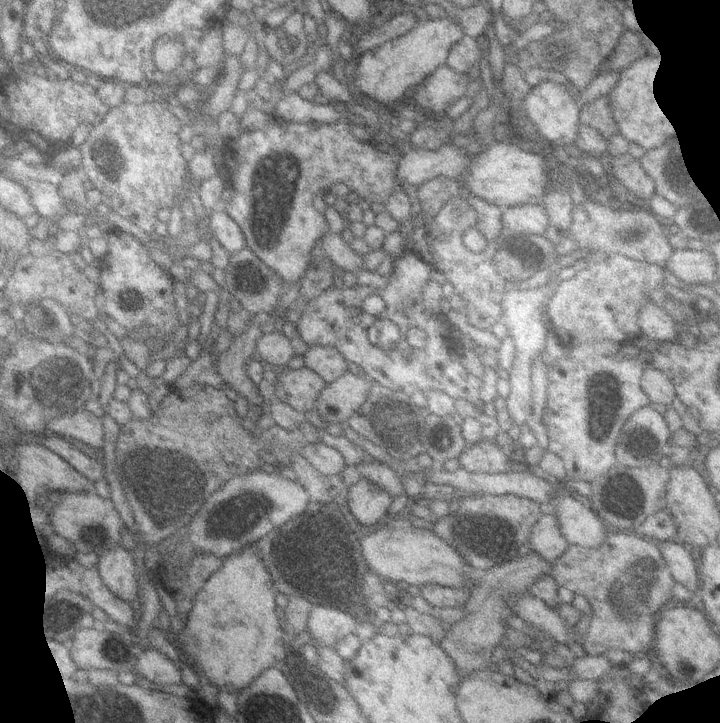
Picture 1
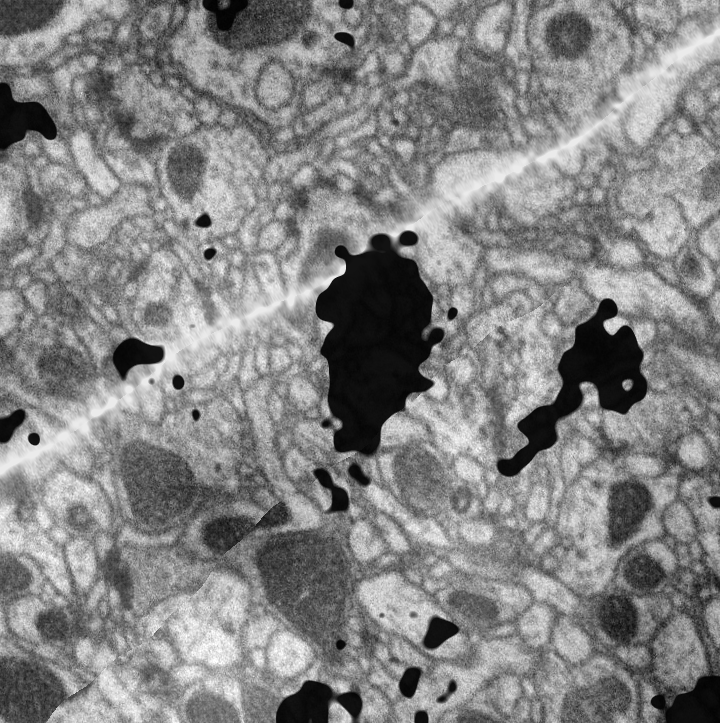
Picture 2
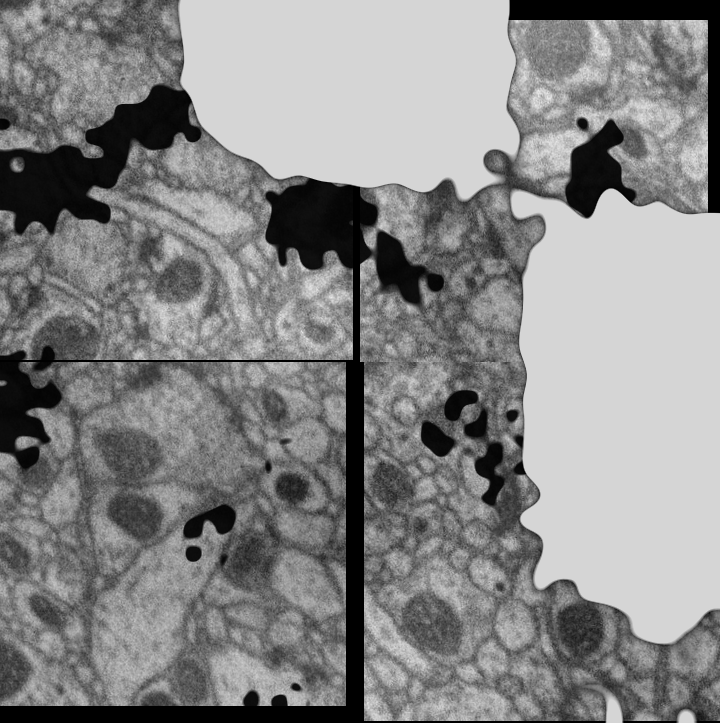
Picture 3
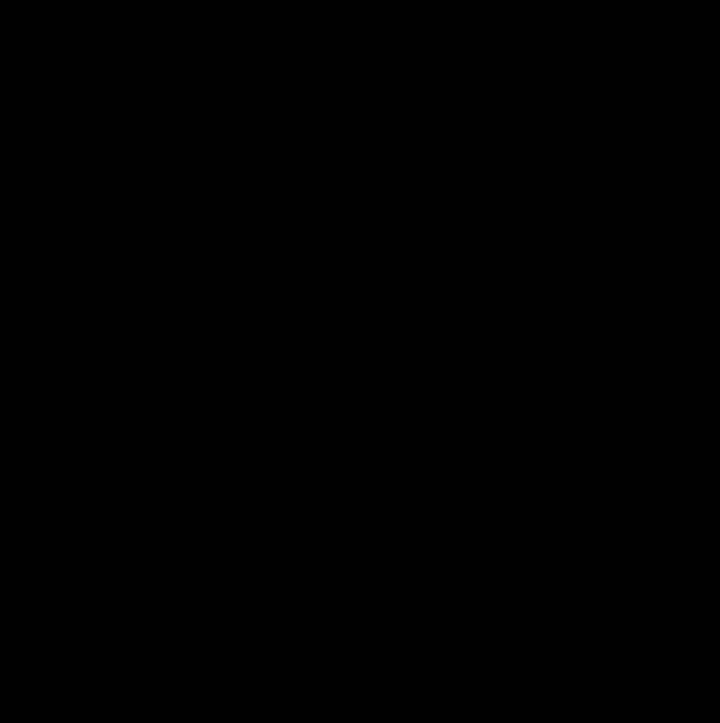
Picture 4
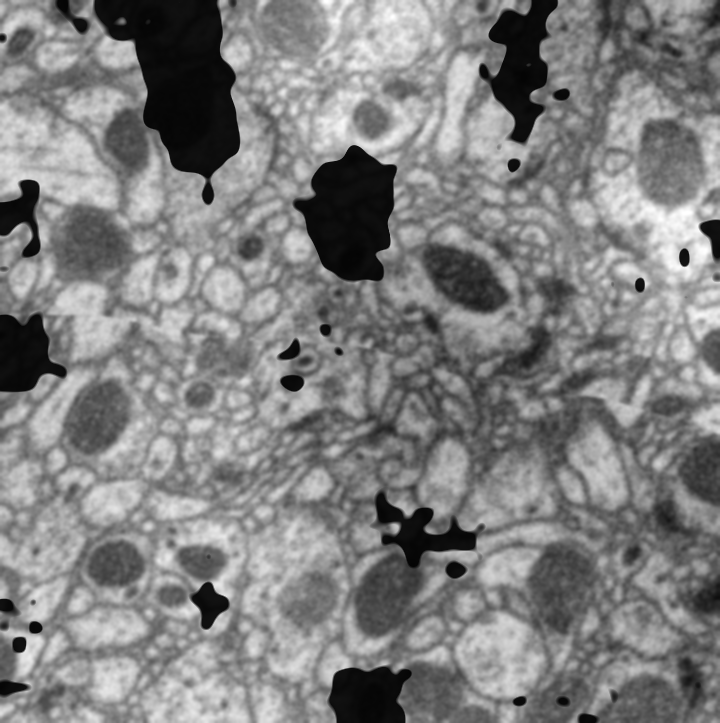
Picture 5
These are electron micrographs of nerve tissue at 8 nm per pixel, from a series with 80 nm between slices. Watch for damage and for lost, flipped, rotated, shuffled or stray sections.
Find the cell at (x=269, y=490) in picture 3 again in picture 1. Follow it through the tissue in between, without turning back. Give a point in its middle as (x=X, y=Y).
(x=327, y=460)

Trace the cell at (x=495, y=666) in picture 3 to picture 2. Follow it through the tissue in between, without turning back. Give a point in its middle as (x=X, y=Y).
(x=534, y=625)

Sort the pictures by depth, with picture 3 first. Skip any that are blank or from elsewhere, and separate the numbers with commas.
3, 5, 1, 2

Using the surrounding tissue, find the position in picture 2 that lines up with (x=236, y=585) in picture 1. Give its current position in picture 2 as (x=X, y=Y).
(x=215, y=580)

